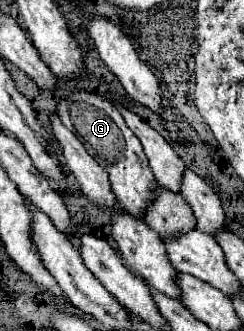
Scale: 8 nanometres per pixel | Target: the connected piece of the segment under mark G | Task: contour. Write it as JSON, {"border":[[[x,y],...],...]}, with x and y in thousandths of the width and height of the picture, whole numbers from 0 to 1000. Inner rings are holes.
{"border":[[[299,272],[275,296],[234,308],[225,332],[250,369],[357,441],[365,465],[414,495],[414,508],[439,514],[480,610],[520,628],[520,640],[553,640],[553,653],[578,659],[594,622],[619,604],[619,568],[635,562],[635,544],[578,429],[520,387],[488,332],[422,290],[357,272]]]}

